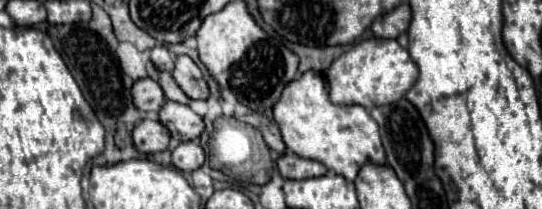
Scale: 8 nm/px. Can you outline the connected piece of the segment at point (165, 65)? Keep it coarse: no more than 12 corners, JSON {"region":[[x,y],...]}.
{"region":[[155,46],[149,58],[155,68],[173,70],[173,56],[165,46]]}

